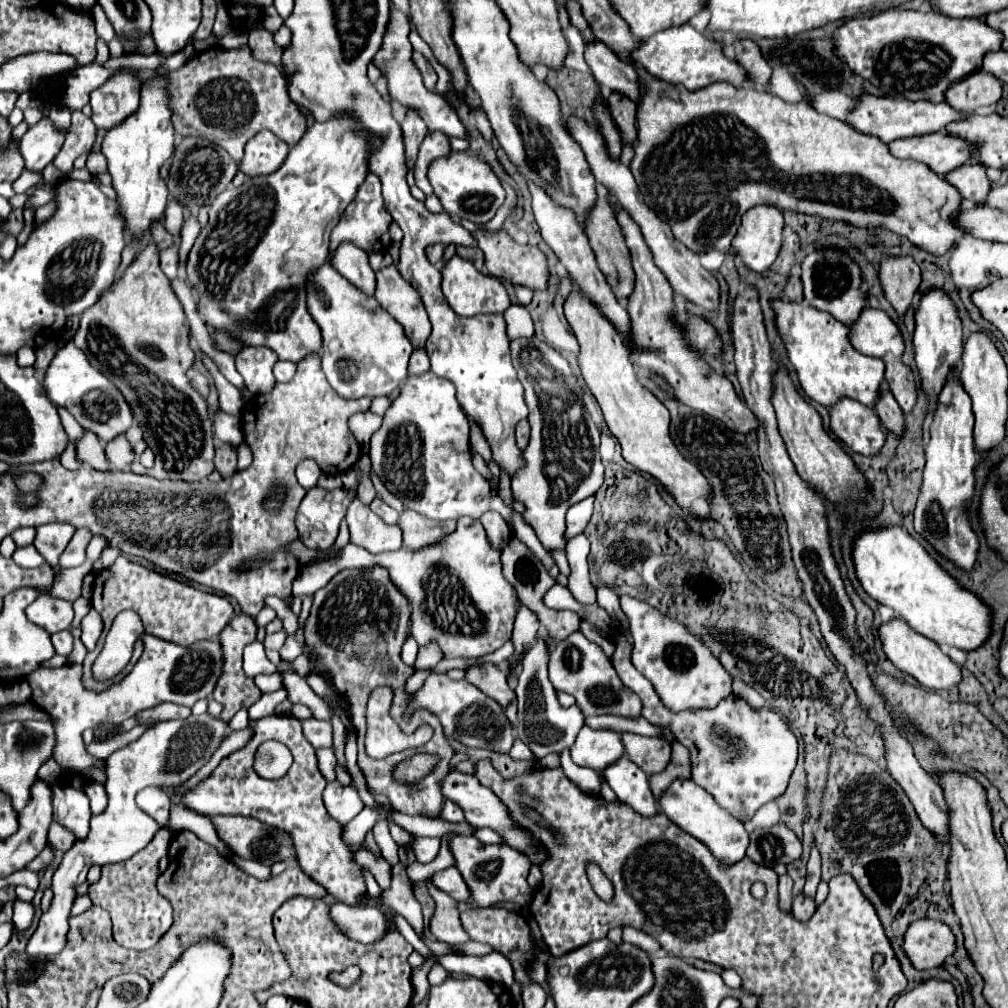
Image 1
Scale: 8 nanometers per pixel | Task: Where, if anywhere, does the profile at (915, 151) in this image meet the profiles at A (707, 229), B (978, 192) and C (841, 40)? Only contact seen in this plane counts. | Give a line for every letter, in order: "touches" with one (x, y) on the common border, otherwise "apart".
A: touches (915, 160)
B: touches (956, 168)
C: apart

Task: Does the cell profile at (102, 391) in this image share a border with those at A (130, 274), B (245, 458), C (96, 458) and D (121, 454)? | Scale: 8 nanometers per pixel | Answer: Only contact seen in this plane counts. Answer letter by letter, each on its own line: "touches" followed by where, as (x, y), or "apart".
A: touches (105, 378)
B: apart
C: touches (95, 435)
D: touches (114, 438)

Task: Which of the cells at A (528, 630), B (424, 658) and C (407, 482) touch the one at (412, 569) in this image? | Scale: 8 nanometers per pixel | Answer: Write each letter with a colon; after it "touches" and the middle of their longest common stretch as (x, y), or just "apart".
A: touches (514, 622)
B: touches (437, 646)
C: touches (467, 516)

